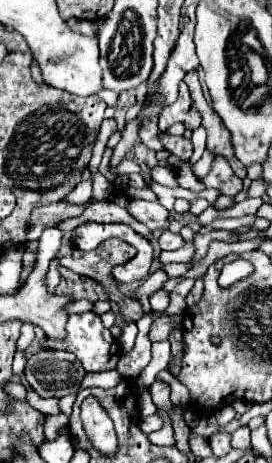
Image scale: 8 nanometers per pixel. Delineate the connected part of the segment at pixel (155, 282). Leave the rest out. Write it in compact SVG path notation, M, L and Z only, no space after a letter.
M154 272L154 274L150 274L146 280L144 280L144 284L140 286L140 290L136 292L136 298L140 300L140 304L142 304L142 308L144 308L144 312L148 314L148 312L152 312L150 310L150 304L148 304L148 296L152 294L152 292L156 292L158 288L162 288L162 284L168 280L168 274L166 272Z

